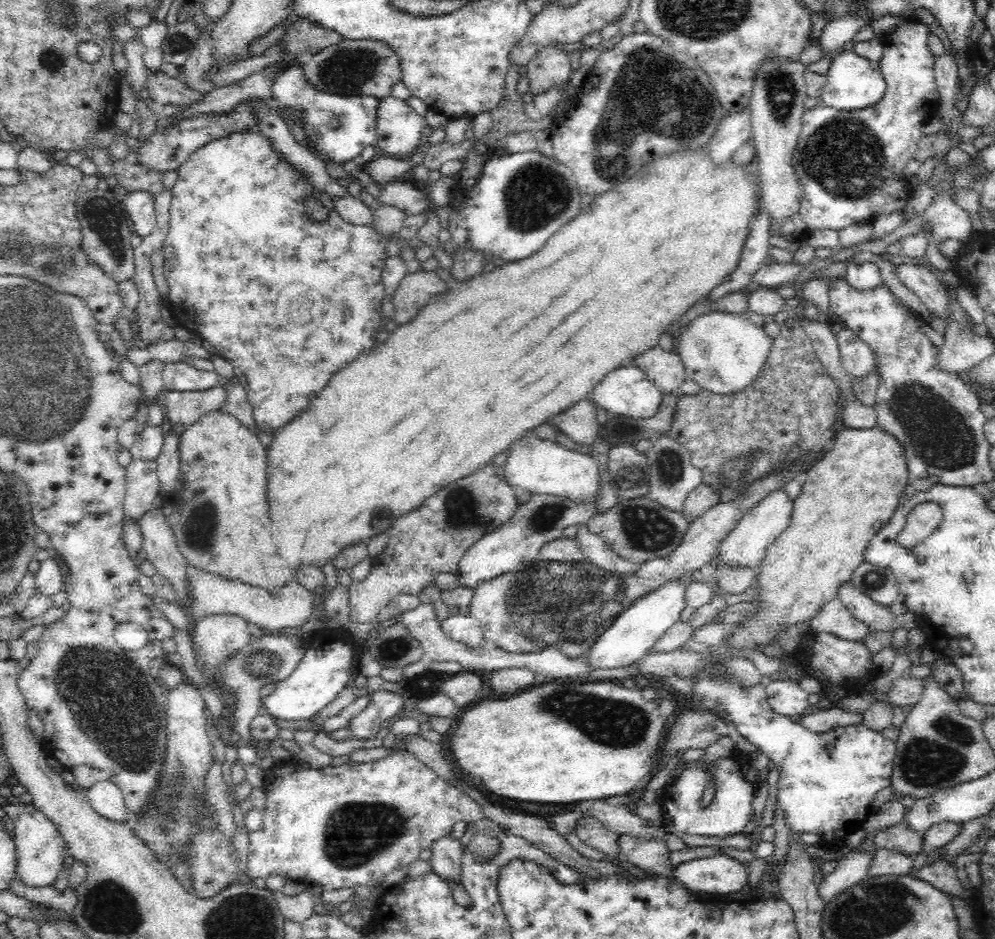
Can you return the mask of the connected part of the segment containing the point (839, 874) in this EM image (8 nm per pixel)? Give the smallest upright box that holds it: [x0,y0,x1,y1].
[817,851,872,908]

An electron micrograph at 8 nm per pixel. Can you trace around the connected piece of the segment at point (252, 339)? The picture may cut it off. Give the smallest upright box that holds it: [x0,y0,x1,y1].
[162,131,388,435]

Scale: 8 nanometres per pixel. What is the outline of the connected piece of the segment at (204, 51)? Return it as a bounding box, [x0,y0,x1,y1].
[180,33,215,95]

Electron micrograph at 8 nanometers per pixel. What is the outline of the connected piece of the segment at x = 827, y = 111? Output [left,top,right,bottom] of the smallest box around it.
[770,20,939,239]

